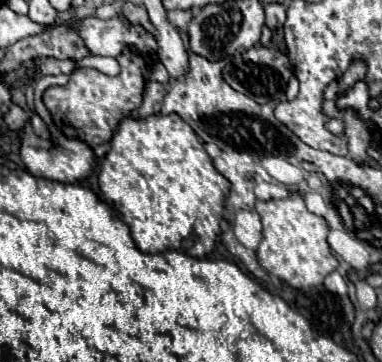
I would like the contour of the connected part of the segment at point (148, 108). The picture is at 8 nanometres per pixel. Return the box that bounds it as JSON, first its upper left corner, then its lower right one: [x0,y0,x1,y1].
[135,81,167,117]

